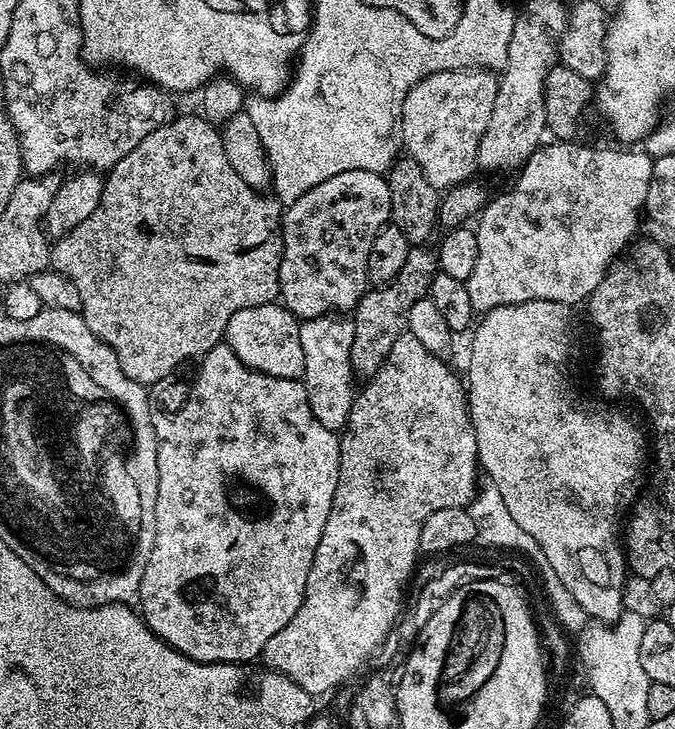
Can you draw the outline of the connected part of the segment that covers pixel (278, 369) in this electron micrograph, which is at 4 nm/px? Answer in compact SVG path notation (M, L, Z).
M283 303L246 306L238 310L234 318L230 318L224 331L224 340L234 350L234 354L238 354L240 361L252 371L299 380L304 374L300 325L301 321L293 316Z

